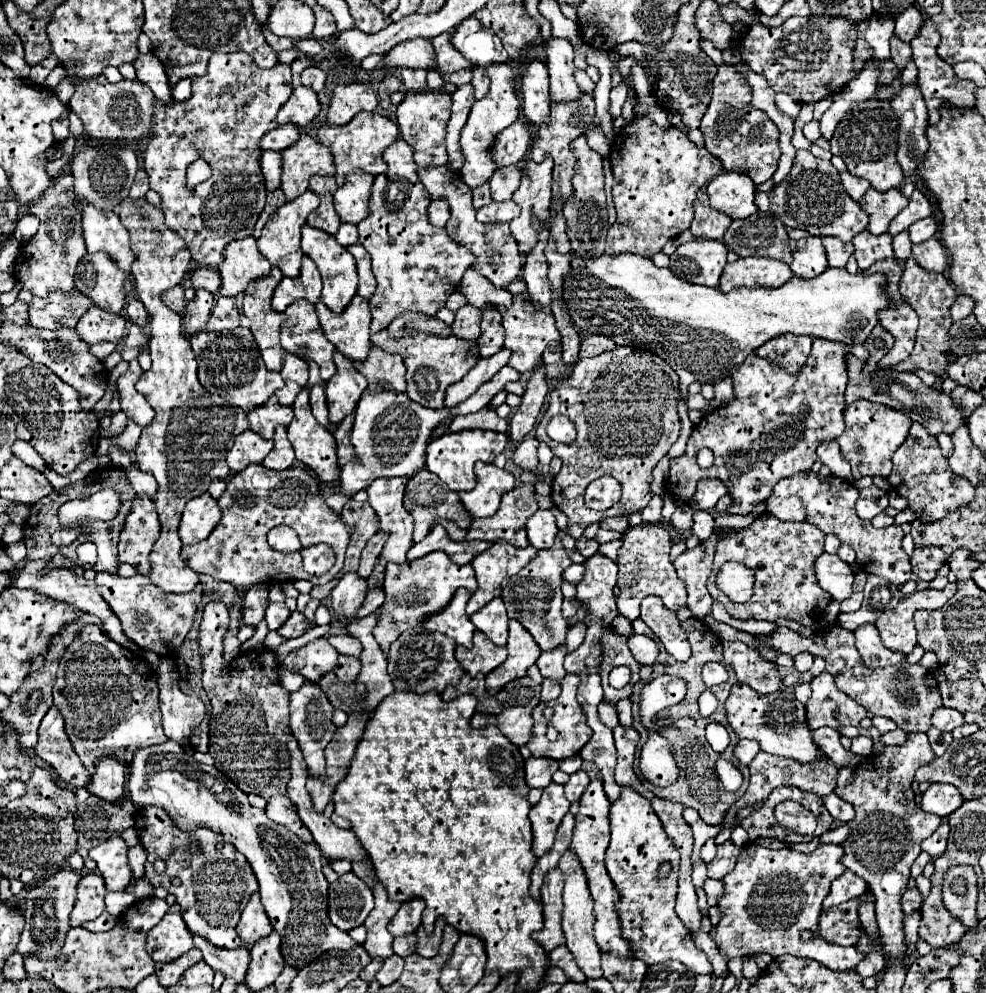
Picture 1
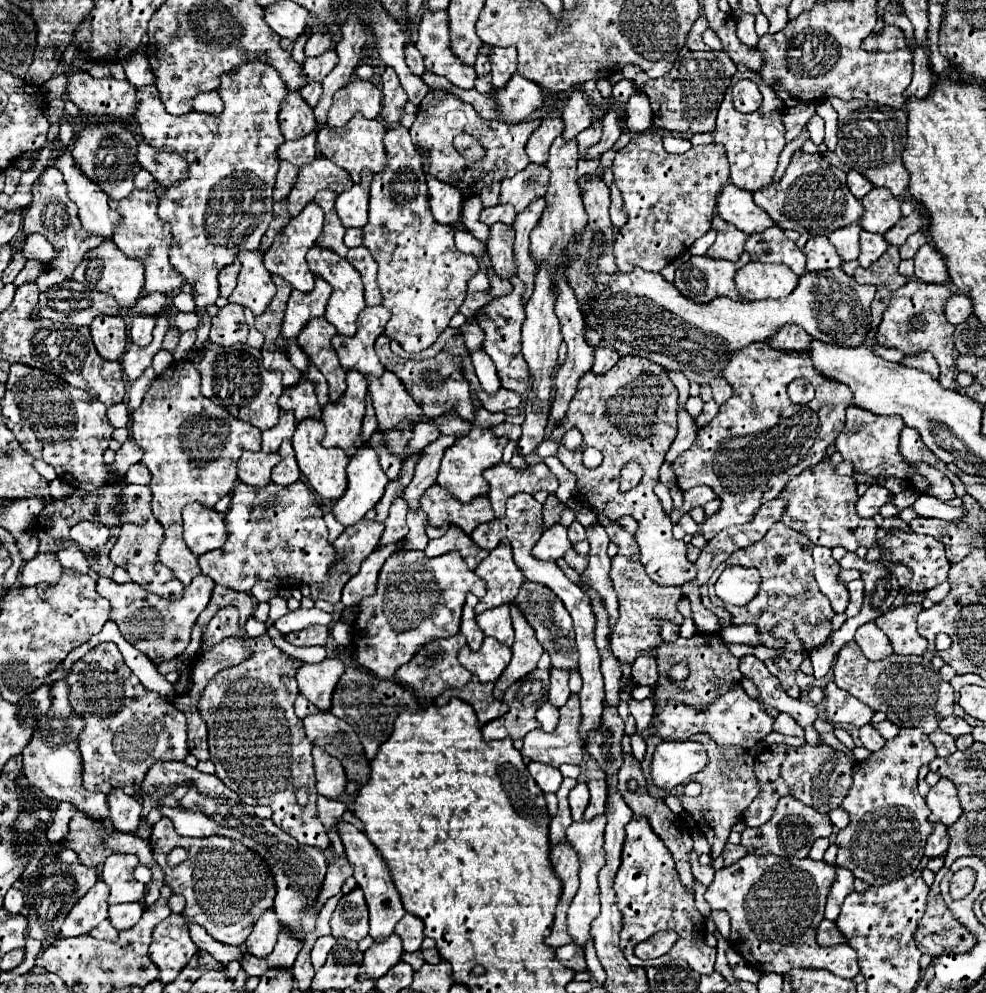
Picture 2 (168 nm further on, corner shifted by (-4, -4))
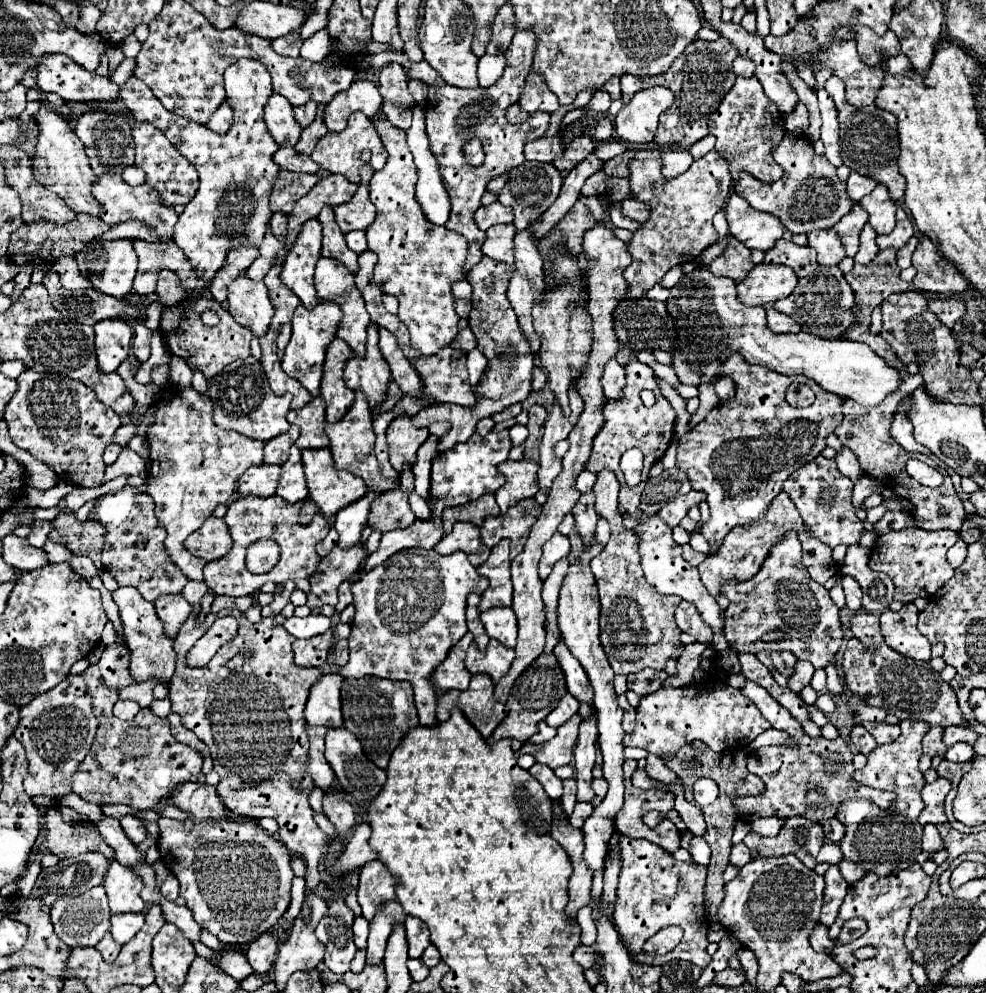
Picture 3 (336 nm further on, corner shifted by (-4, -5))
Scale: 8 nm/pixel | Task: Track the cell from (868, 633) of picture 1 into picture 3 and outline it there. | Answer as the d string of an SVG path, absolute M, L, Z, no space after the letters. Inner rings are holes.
M857 613L851 617L851 631L861 643L883 643L877 615Z

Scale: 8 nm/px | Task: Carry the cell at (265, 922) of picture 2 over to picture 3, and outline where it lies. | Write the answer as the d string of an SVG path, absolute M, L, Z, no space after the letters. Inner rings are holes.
M267 933L253 941L247 949L247 959L257 975L265 975L277 961L277 941Z

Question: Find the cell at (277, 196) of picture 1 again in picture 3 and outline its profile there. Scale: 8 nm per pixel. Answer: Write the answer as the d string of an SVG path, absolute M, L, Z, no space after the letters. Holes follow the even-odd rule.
M273 213L269 225L271 225L271 229L273 229L273 235L275 235L279 241L285 241L285 235L287 235L287 215Z

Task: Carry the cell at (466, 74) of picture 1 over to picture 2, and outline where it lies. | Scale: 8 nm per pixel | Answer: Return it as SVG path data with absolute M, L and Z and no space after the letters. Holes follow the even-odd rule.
M425 12L419 24L417 50L425 60L425 68L437 76L445 76L459 88L473 88L477 76L473 68L461 66L449 50L449 18L447 12Z

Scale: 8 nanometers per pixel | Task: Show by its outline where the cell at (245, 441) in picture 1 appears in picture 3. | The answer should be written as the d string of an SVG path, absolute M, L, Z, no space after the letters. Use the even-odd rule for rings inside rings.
M261 465L261 467L249 467L239 479L239 495L255 495L255 497L271 497L275 495L277 483L279 483L279 465Z

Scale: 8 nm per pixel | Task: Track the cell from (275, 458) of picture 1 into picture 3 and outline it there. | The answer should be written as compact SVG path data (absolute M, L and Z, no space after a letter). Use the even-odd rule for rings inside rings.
M293 445L289 461L281 467L281 479L277 487L277 495L283 497L289 503L305 501L309 495L309 489L305 487L303 477L303 465L301 465L301 451Z

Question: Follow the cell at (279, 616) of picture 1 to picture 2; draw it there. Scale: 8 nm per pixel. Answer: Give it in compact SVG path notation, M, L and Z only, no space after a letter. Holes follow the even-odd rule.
M299 608L299 610L293 610L293 612L287 612L285 616L281 616L277 622L275 622L275 628L281 632L281 634L289 634L289 632L295 632L295 630L303 630L311 624L329 624L331 622L331 614L329 612L323 612L319 608Z

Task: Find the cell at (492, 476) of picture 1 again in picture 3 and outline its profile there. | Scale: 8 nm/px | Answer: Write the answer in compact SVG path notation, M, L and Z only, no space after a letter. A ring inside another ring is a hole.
M507 459L499 465L499 471L507 479L505 485L495 491L495 499L497 499L501 513L505 513L509 507L517 505L521 499L535 497L535 493L539 489L537 487L539 465L535 461L529 461L529 459L511 461L511 459Z

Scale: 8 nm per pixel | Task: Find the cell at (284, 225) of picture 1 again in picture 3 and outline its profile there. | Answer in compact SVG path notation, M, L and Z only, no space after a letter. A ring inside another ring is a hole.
M309 219L295 241L295 247L289 251L281 271L281 281L309 309L313 309L319 303L313 283L313 273L319 257L321 257L321 225L317 219Z

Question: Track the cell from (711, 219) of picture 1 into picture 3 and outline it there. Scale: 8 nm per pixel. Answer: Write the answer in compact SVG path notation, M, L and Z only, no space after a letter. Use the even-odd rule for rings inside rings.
M731 237L725 253L711 263L709 271L713 275L729 277L735 283L739 283L747 277L747 273L753 269L753 265L755 263L751 261L751 251L743 243L737 243L737 239Z

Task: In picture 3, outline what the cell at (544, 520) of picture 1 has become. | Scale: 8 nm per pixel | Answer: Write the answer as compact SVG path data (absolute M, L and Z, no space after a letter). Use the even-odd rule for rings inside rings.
M555 533L545 545L543 545L543 555L539 563L539 577L545 581L553 569L553 565L569 553L569 539L561 533Z

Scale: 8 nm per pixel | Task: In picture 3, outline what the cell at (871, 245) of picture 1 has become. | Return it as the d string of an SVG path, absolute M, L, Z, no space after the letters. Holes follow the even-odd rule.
M867 223L867 225L863 227L863 231L861 231L861 237L859 237L861 245L859 245L859 251L857 251L857 255L855 255L855 263L865 265L865 263L871 263L871 261L873 261L873 257L875 257L877 251L879 251L879 247L875 245L875 237L877 237L877 233L875 233L873 227Z

